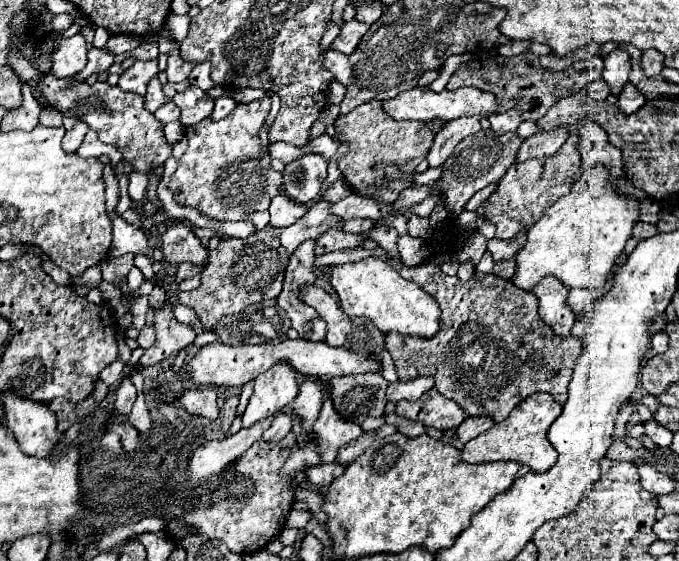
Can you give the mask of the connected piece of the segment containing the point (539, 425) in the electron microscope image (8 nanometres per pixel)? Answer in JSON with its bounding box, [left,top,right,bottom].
[461,392,563,472]

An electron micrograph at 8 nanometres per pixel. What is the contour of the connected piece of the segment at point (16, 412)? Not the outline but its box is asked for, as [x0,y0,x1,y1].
[1,392,59,456]

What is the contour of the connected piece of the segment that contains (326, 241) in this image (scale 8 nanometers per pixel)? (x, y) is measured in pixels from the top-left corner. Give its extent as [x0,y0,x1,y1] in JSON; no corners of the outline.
[315,228,365,254]

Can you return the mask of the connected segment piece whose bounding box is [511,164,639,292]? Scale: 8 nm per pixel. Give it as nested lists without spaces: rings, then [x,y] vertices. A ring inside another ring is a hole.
[[[597,164],[587,172],[583,172],[583,176],[571,186],[571,192],[561,196],[551,208],[547,208],[547,212],[529,228],[527,244],[515,254],[517,268],[511,282],[527,292],[533,290],[545,276],[555,276],[569,290],[601,288],[615,264],[615,258],[623,252],[625,242],[631,238],[631,228],[635,222],[639,222],[639,200],[623,196],[619,190],[613,190],[609,186],[607,170],[601,164]]]

